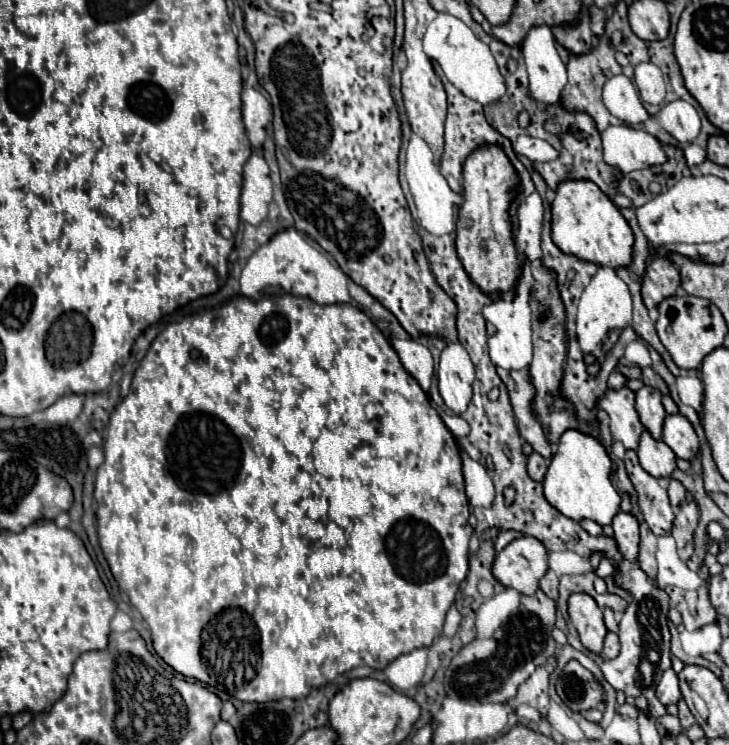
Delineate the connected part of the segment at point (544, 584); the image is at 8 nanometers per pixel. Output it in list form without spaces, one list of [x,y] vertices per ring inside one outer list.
[[[549,570],[543,578],[541,578],[541,590],[549,596],[549,598],[558,598],[559,578],[555,576],[553,570]]]

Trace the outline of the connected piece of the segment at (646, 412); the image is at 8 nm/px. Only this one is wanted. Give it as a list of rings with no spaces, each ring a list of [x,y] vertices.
[[[643,386],[641,390],[637,390],[635,408],[639,412],[639,420],[645,426],[645,430],[655,440],[659,440],[661,430],[663,430],[663,420],[665,420],[665,410],[663,410],[663,404],[661,404],[661,392],[657,388]]]

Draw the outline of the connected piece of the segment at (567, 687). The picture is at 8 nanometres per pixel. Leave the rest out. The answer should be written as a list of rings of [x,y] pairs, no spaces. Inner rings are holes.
[[[577,660],[567,662],[567,666],[563,668],[555,682],[555,690],[559,698],[565,702],[565,706],[569,706],[573,712],[597,708],[603,698],[601,684]]]

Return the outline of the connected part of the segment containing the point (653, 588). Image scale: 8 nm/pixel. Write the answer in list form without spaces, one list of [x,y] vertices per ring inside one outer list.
[[[619,512],[613,518],[613,530],[615,530],[615,542],[621,552],[621,562],[617,564],[615,572],[615,584],[623,588],[629,594],[629,604],[623,612],[623,618],[619,622],[619,640],[621,640],[621,652],[615,660],[605,660],[601,664],[605,680],[615,688],[625,692],[627,696],[645,696],[649,700],[649,712],[655,714],[655,718],[665,716],[665,706],[655,698],[655,688],[659,684],[661,674],[671,668],[671,634],[667,626],[667,612],[669,612],[669,596],[663,588],[655,584],[639,566],[639,524],[633,518],[633,514]]]

